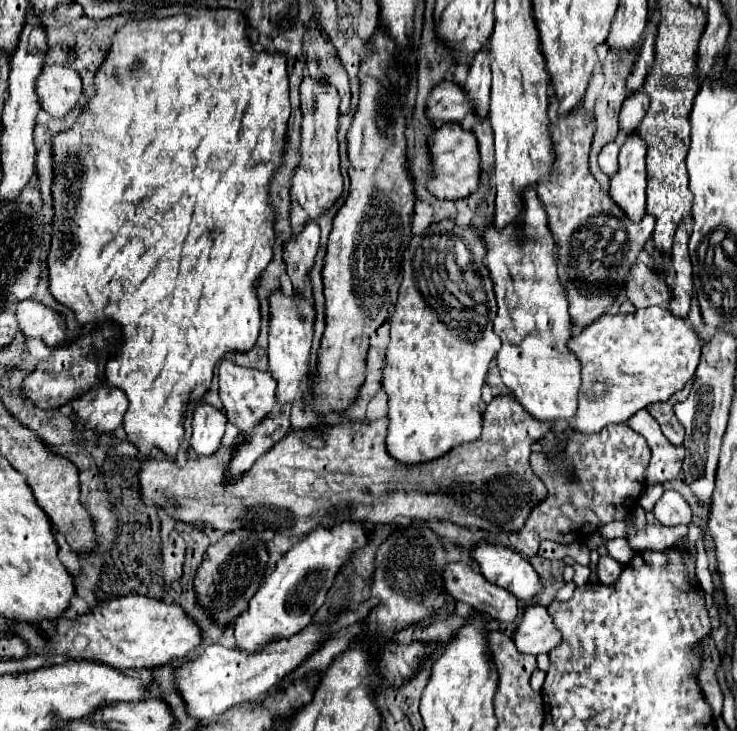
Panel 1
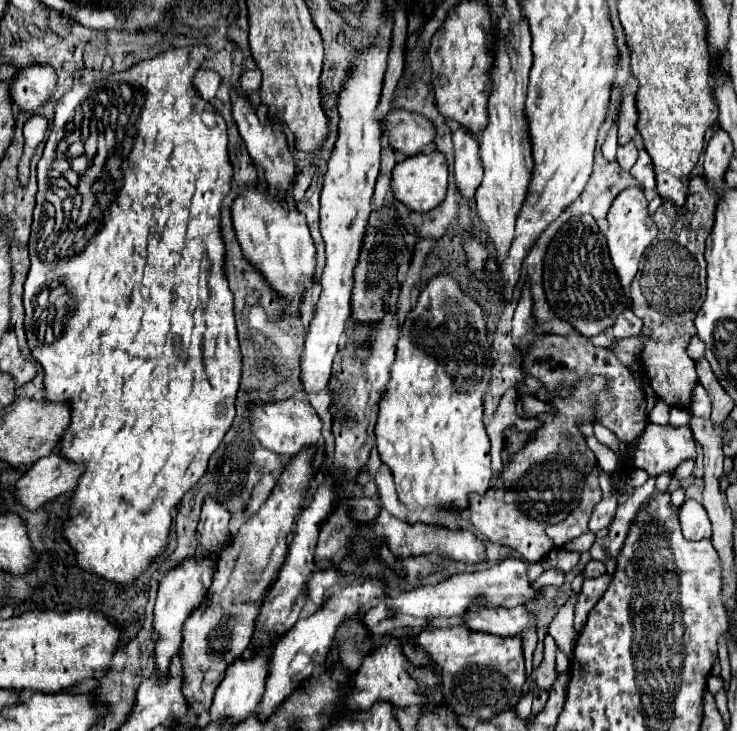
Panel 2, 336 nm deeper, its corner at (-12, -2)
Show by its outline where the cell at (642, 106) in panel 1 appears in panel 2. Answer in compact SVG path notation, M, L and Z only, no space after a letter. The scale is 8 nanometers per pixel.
M640 150L640 156L636 164L632 166L632 176L640 182L642 188L646 190L656 190L656 180L654 180L654 168L652 168L652 158L648 156L646 150Z

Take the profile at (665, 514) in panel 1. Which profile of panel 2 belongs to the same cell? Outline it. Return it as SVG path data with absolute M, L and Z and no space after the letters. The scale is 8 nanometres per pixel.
M686 500L680 508L680 524L686 540L704 540L710 538L710 522L704 506L696 500Z

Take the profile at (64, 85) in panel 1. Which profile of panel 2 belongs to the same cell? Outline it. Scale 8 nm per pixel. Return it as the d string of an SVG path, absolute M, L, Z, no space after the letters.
M30 64L16 72L10 80L10 100L22 112L34 112L40 108L56 88L56 74L50 66Z

